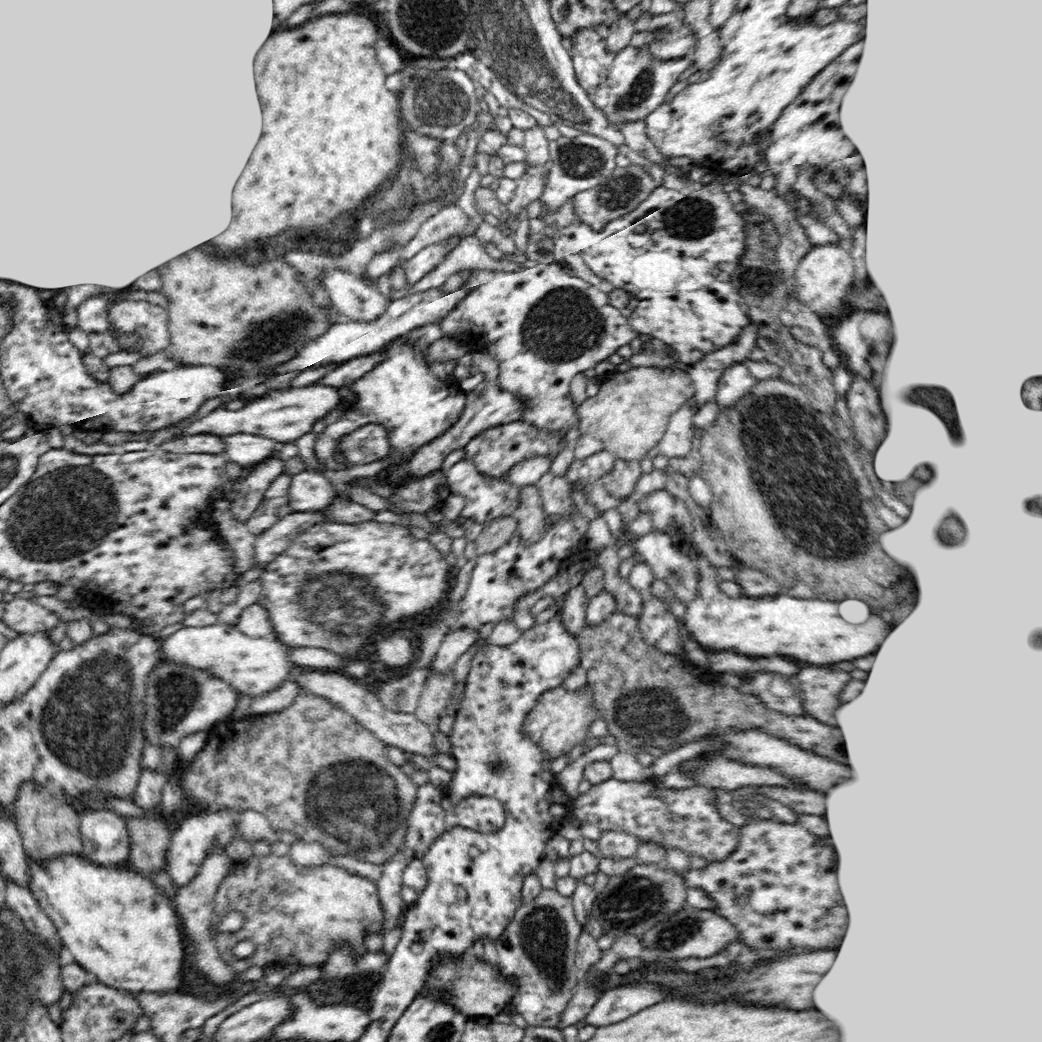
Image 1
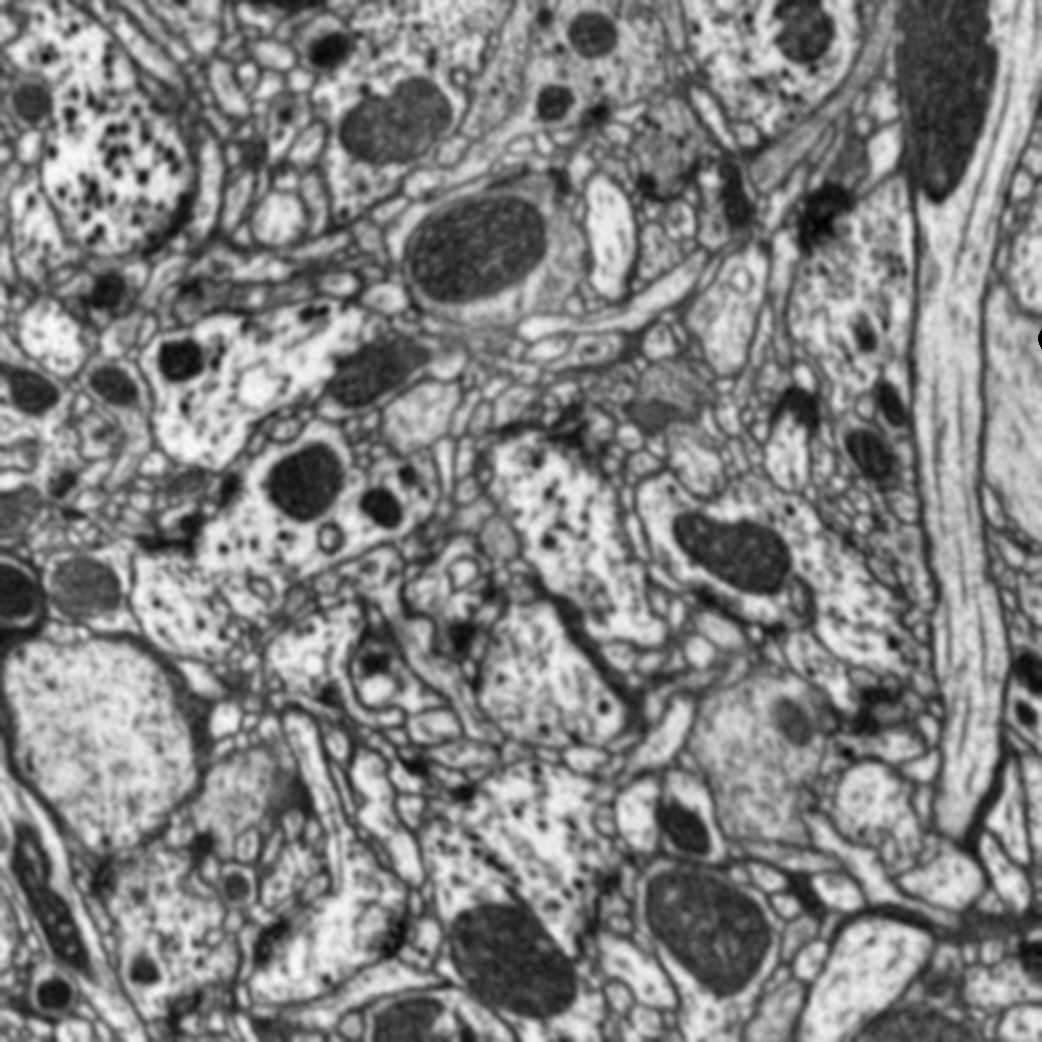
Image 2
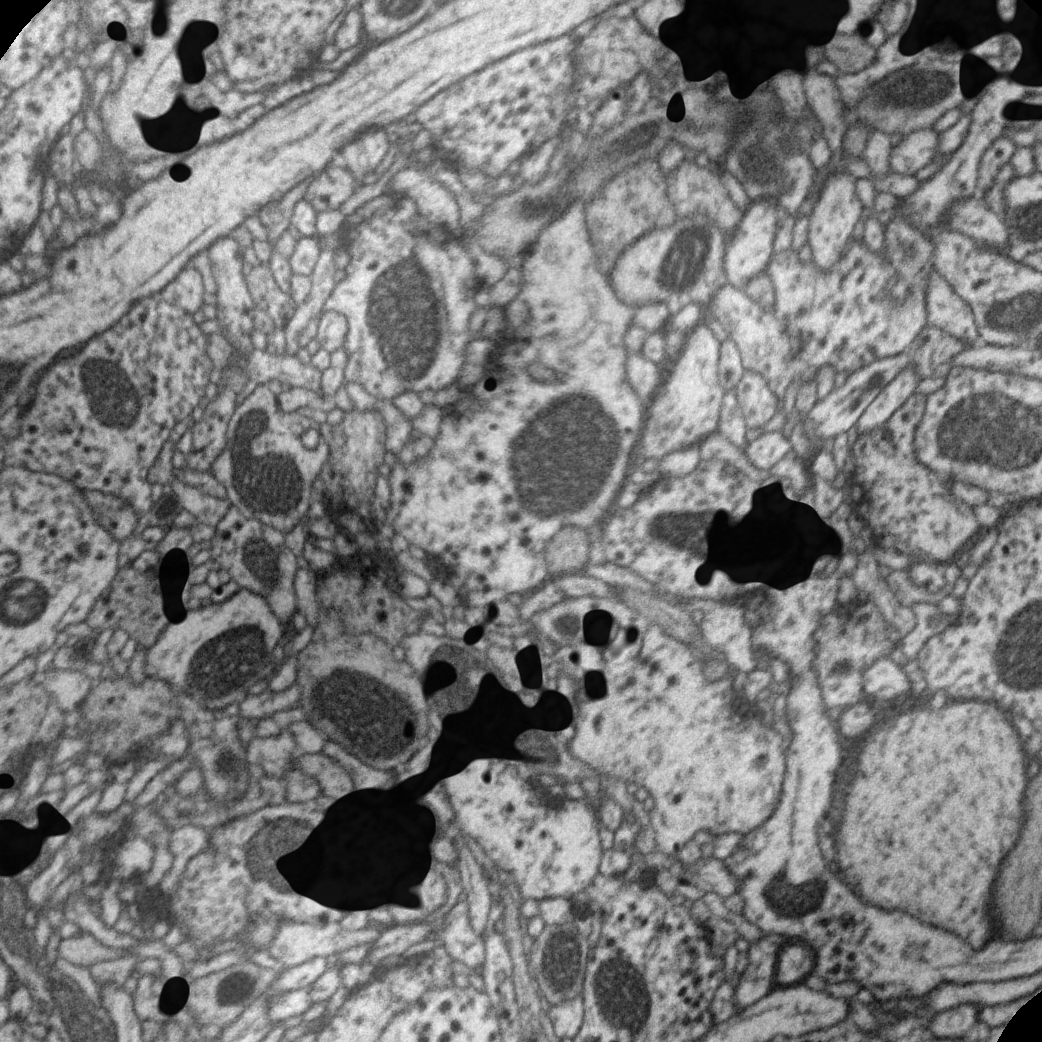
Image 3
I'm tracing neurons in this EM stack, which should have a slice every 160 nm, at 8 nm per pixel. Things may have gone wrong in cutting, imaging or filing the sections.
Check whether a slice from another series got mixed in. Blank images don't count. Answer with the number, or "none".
none

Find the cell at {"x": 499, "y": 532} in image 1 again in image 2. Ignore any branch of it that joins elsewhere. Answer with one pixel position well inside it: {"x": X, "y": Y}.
{"x": 495, "y": 538}

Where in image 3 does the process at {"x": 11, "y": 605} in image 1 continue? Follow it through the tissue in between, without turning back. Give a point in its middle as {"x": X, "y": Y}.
{"x": 915, "y": 151}

